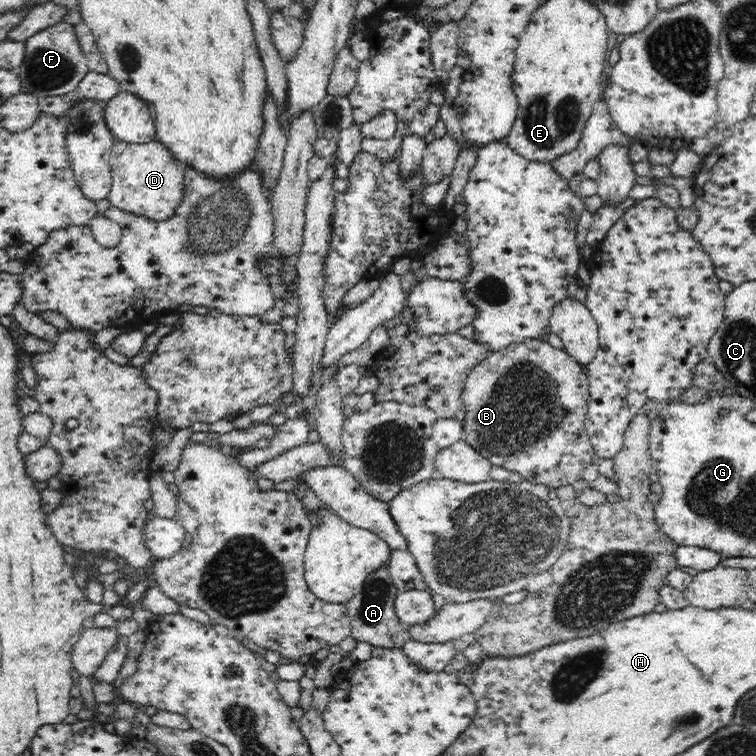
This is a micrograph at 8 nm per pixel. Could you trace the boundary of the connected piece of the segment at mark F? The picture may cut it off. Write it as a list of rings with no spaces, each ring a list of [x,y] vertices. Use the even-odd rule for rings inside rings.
[[[64,22],[49,26],[26,40],[23,63],[15,71],[21,78],[21,92],[34,94],[40,100],[67,92],[75,94],[80,81],[90,72],[88,58],[78,42],[74,25]]]

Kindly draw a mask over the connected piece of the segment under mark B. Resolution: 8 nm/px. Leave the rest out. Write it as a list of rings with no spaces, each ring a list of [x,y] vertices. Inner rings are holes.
[[[544,338],[510,343],[499,352],[490,353],[474,367],[464,383],[462,403],[466,409],[463,439],[474,447],[491,465],[519,472],[523,480],[552,488],[572,485],[582,479],[584,469],[592,464],[595,450],[585,429],[589,386],[585,369],[563,349],[552,346]]]

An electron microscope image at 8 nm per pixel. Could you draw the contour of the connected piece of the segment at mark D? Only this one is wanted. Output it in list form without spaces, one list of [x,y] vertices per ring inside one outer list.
[[[116,140],[109,163],[112,184],[107,198],[111,206],[156,221],[174,216],[184,192],[185,166],[178,164],[169,148],[159,140],[144,144]]]

